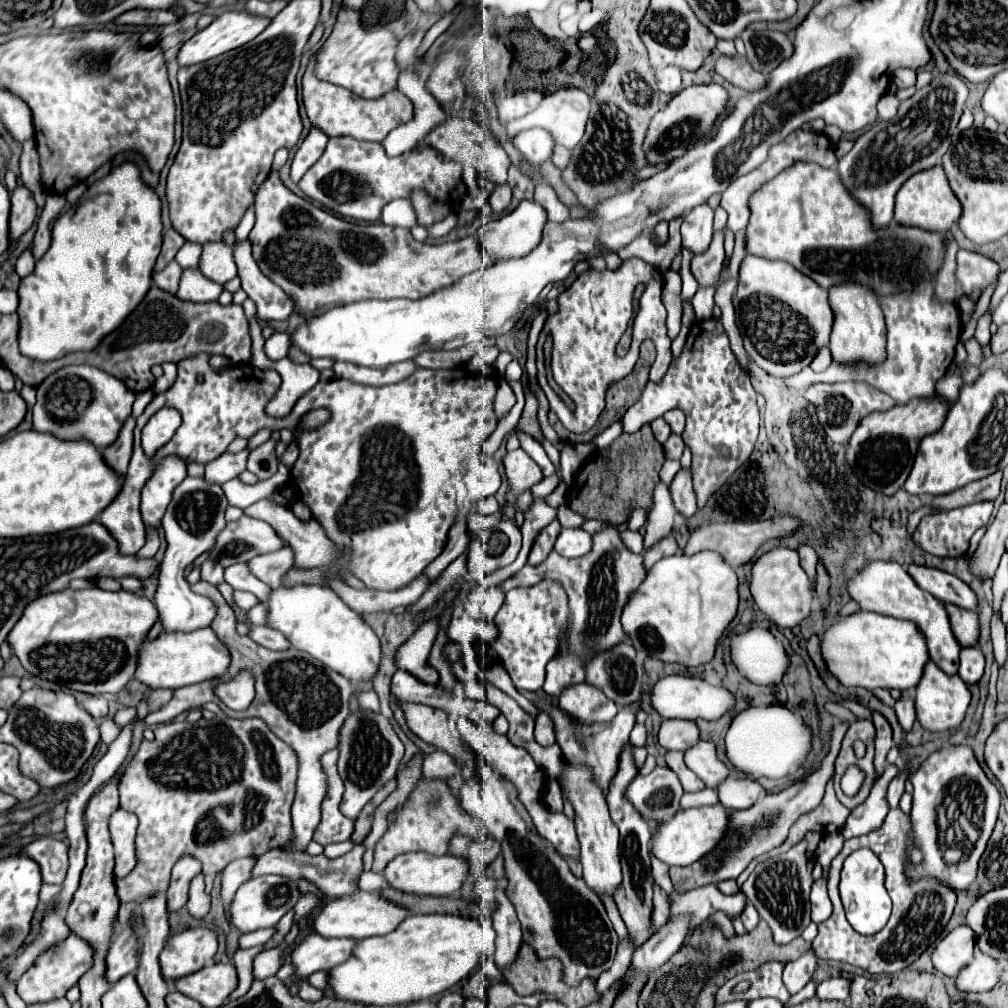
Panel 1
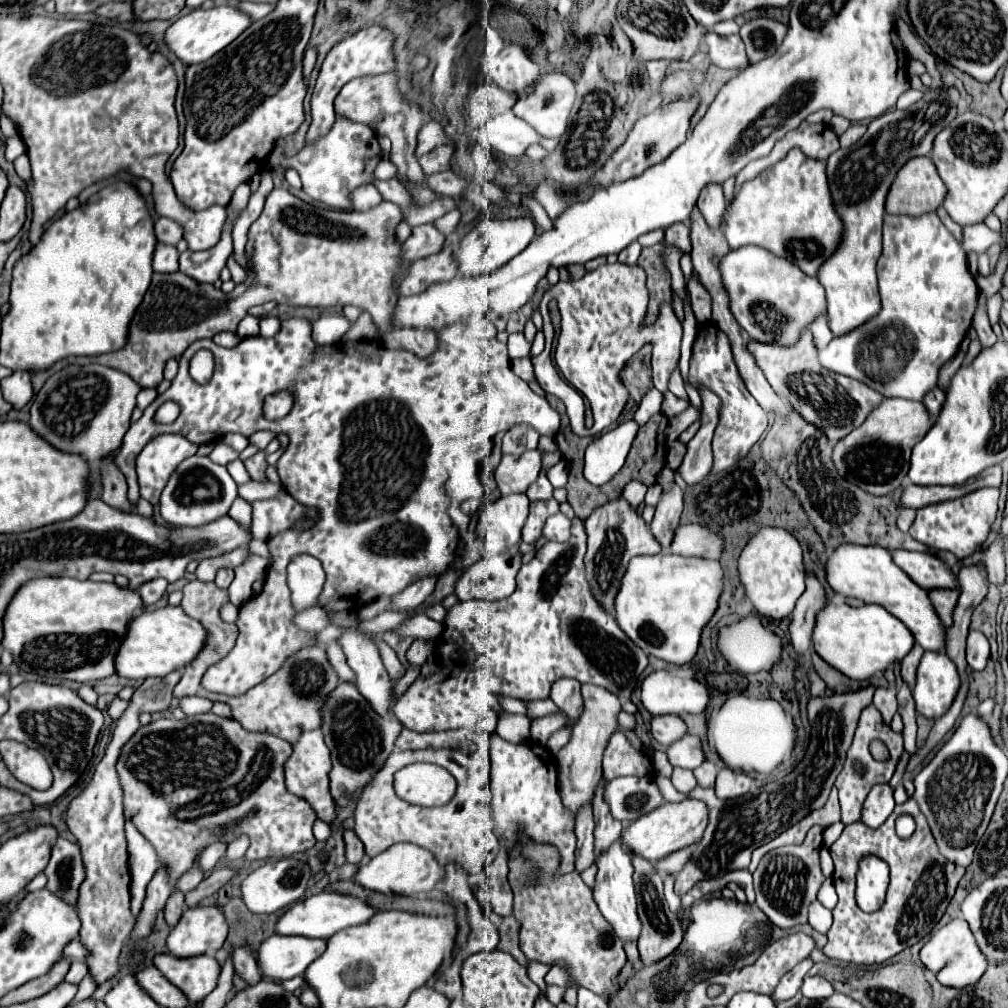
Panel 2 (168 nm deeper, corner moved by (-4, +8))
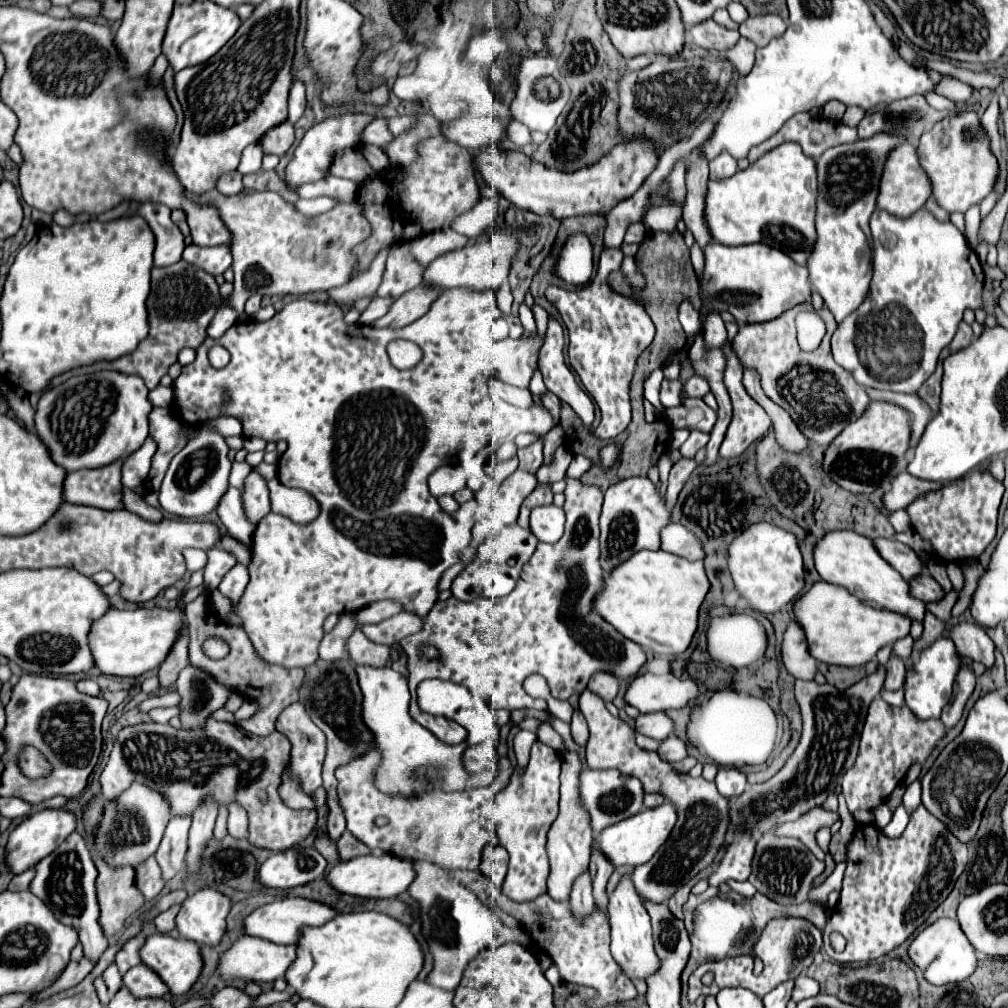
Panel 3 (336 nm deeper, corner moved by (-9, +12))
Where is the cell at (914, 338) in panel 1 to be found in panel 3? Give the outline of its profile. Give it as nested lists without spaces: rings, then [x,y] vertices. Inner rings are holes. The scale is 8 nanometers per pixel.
[[[924,207],[904,219],[880,209],[872,215],[870,229],[874,237],[874,277],[870,295],[860,309],[838,323],[838,329],[832,335],[832,355],[834,361],[850,371],[864,387],[896,393],[916,393],[936,371],[940,351],[952,343],[964,311],[984,309],[984,271],[966,237],[950,221],[938,221]]]

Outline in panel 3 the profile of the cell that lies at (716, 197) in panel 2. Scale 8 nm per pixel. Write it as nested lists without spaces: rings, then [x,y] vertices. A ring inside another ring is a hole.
[[[720,155],[712,159],[710,163],[710,179],[712,181],[724,181],[736,173],[736,159],[730,155]]]

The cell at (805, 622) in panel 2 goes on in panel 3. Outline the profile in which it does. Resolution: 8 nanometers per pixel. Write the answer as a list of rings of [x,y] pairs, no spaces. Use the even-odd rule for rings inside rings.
[[[792,619],[782,641],[782,661],[796,679],[812,681],[818,673],[818,661],[808,653],[808,641],[802,625]]]

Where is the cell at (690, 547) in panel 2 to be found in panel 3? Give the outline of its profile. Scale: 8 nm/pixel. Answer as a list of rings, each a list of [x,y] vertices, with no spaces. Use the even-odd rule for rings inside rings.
[[[670,523],[668,527],[664,527],[662,531],[662,549],[686,559],[704,559],[704,549],[700,539],[688,531],[688,527],[680,525],[680,523]]]

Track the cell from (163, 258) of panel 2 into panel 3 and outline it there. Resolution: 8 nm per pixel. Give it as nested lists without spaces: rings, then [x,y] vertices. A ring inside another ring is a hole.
[[[142,203],[138,209],[152,233],[156,235],[156,249],[154,249],[154,265],[166,267],[180,261],[184,251],[184,237],[180,229],[170,221],[170,209],[158,203]]]

